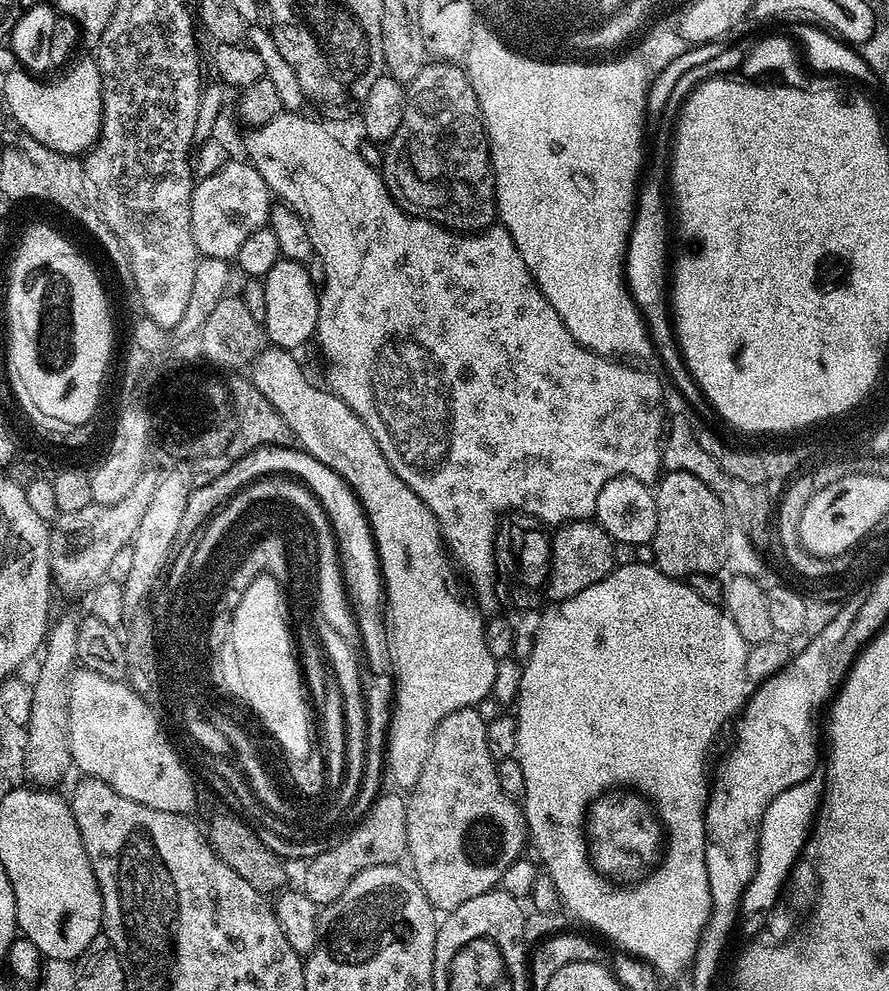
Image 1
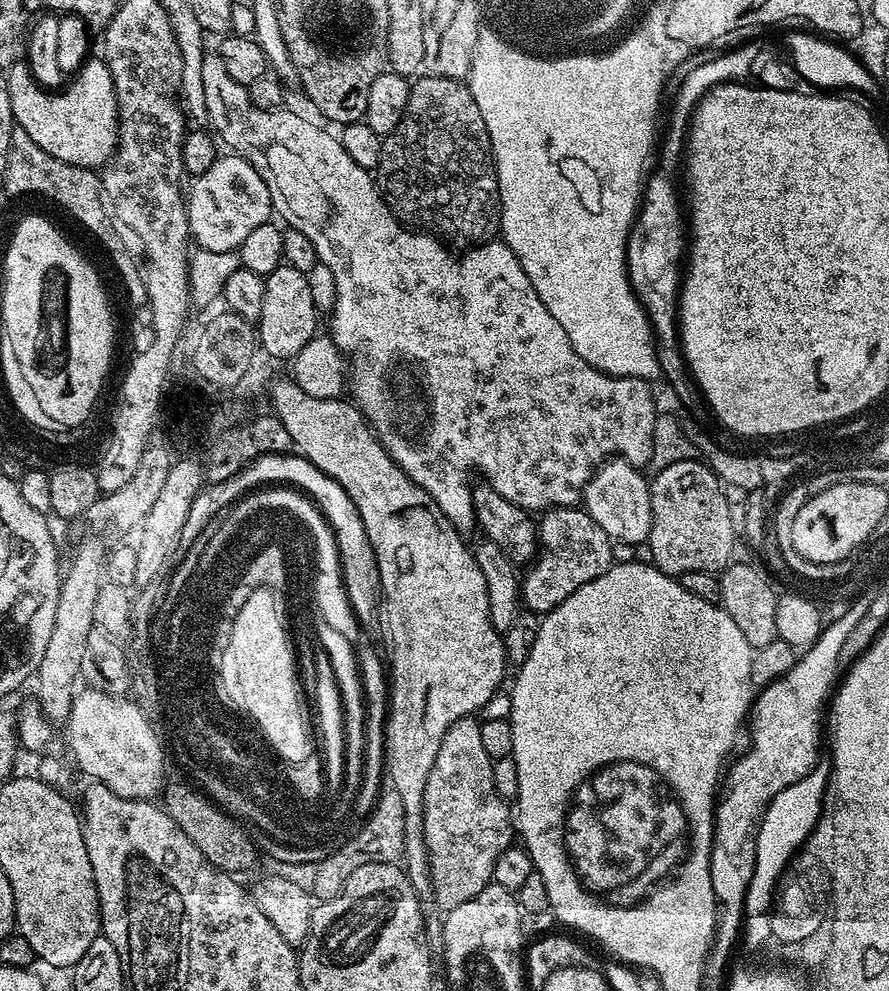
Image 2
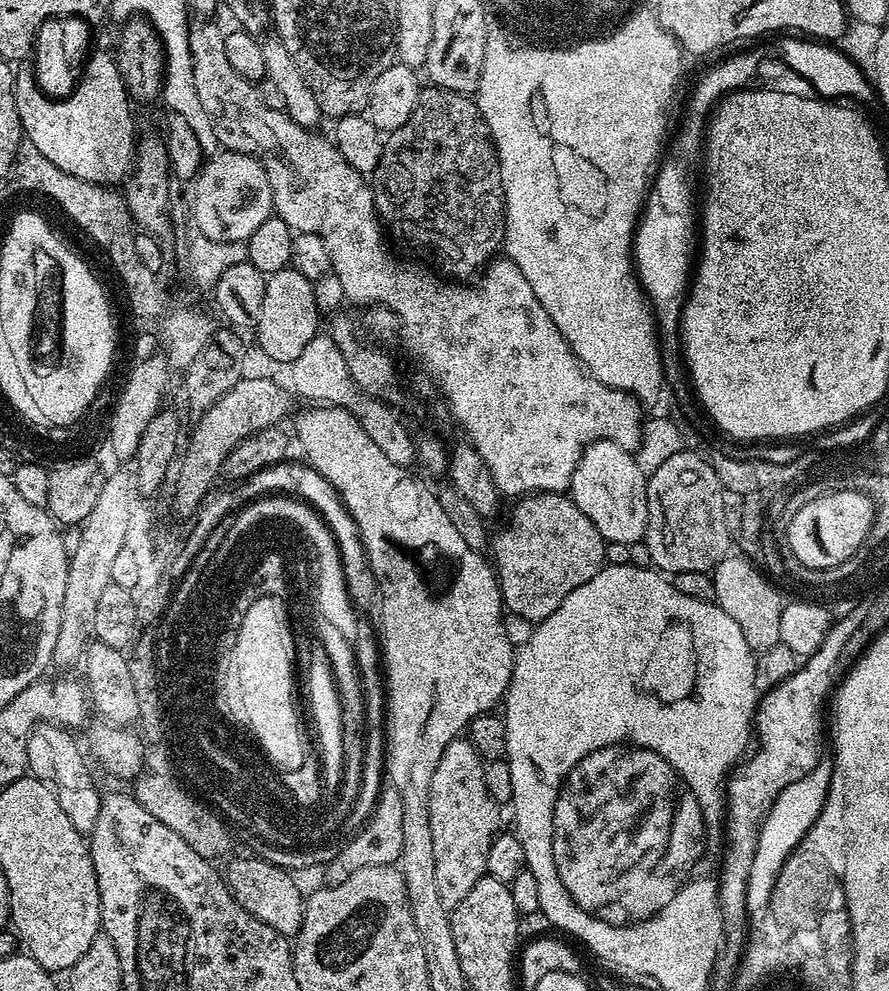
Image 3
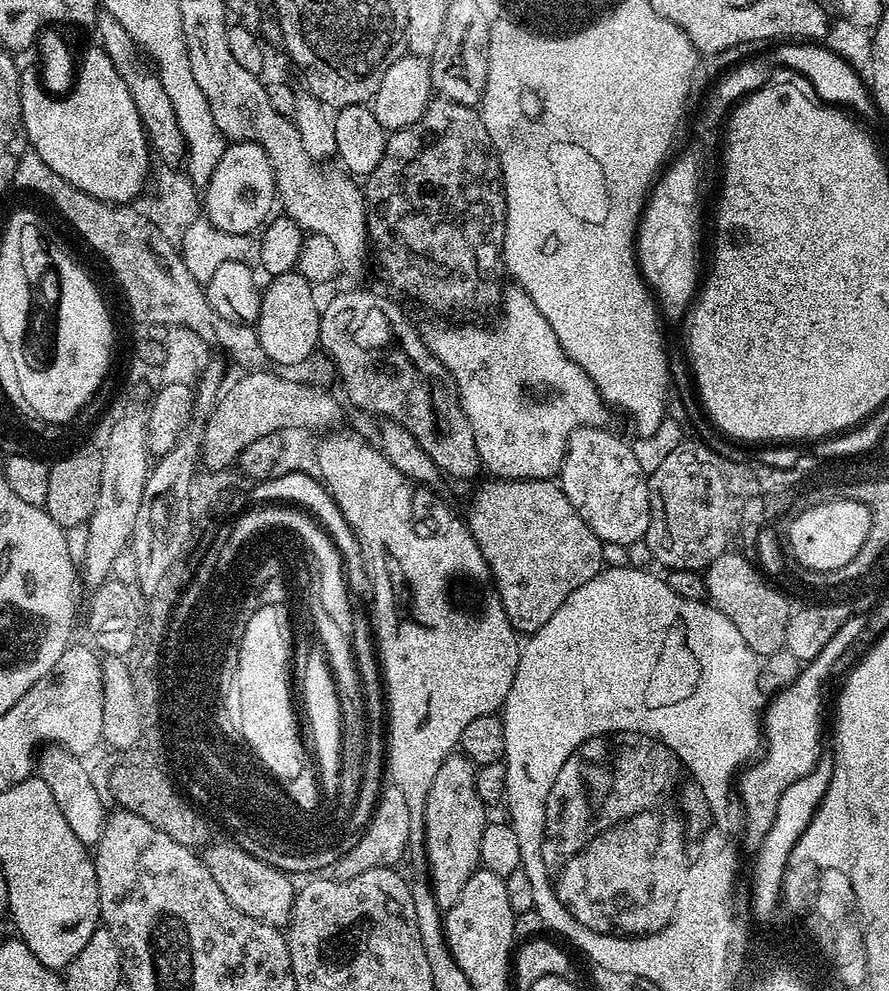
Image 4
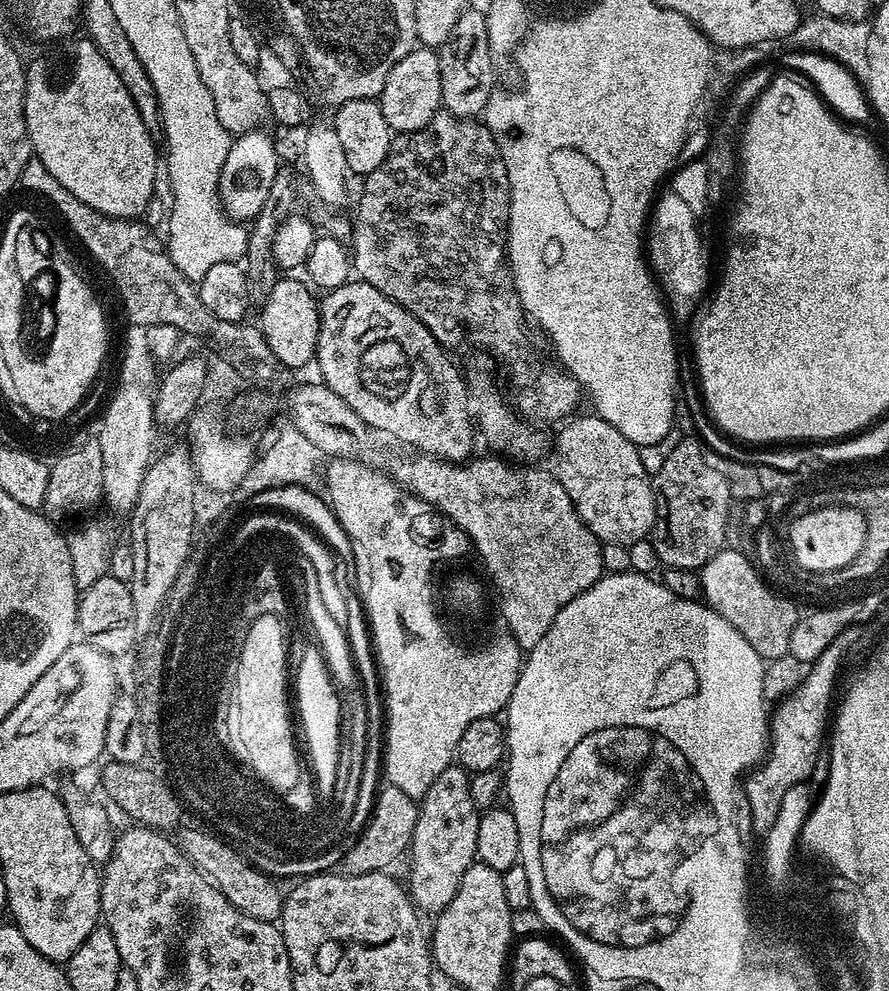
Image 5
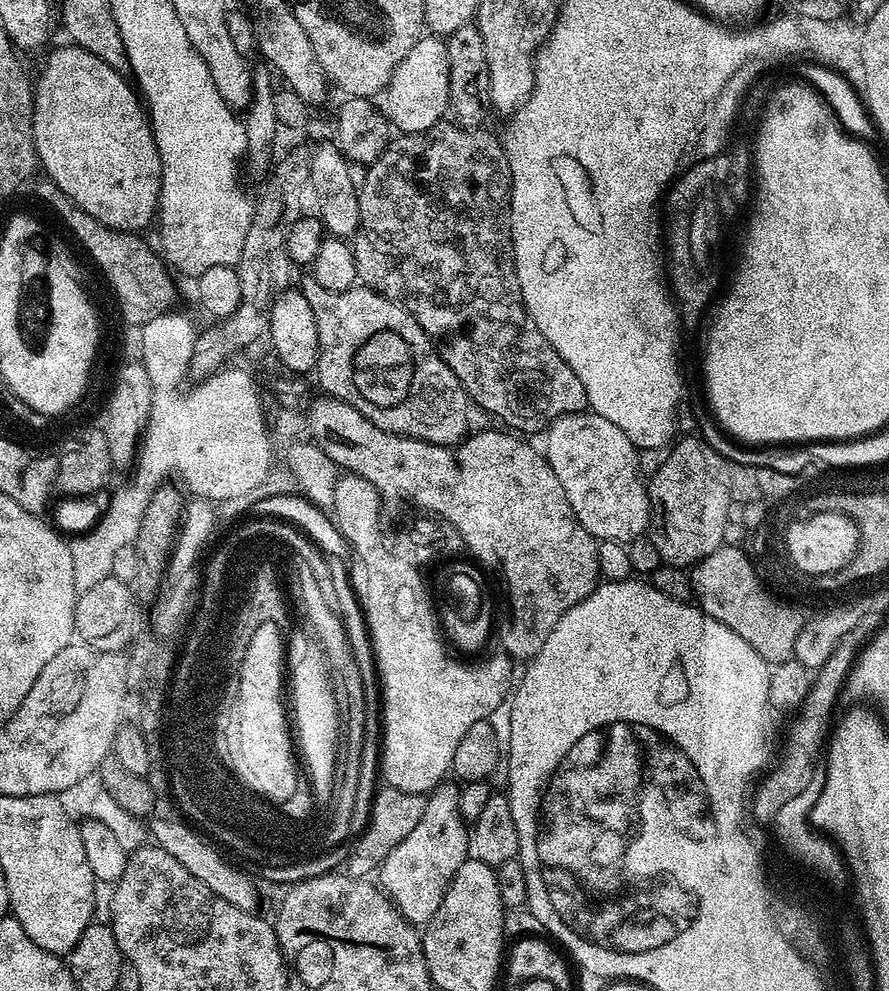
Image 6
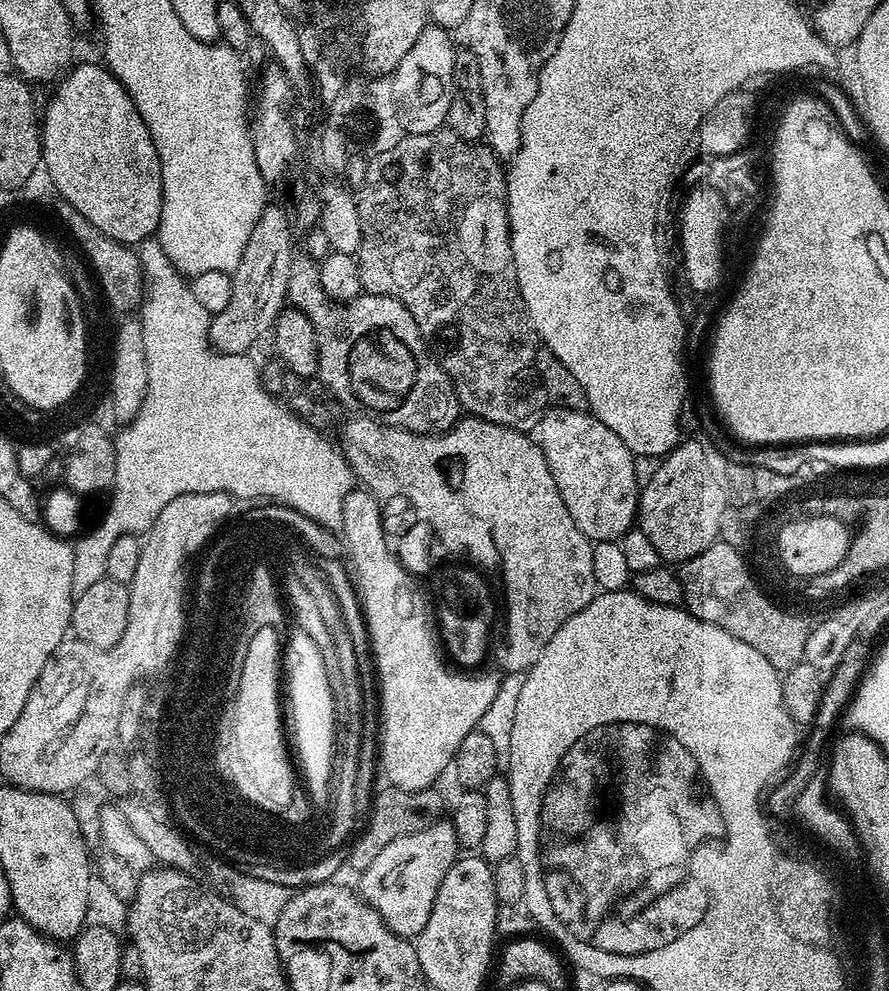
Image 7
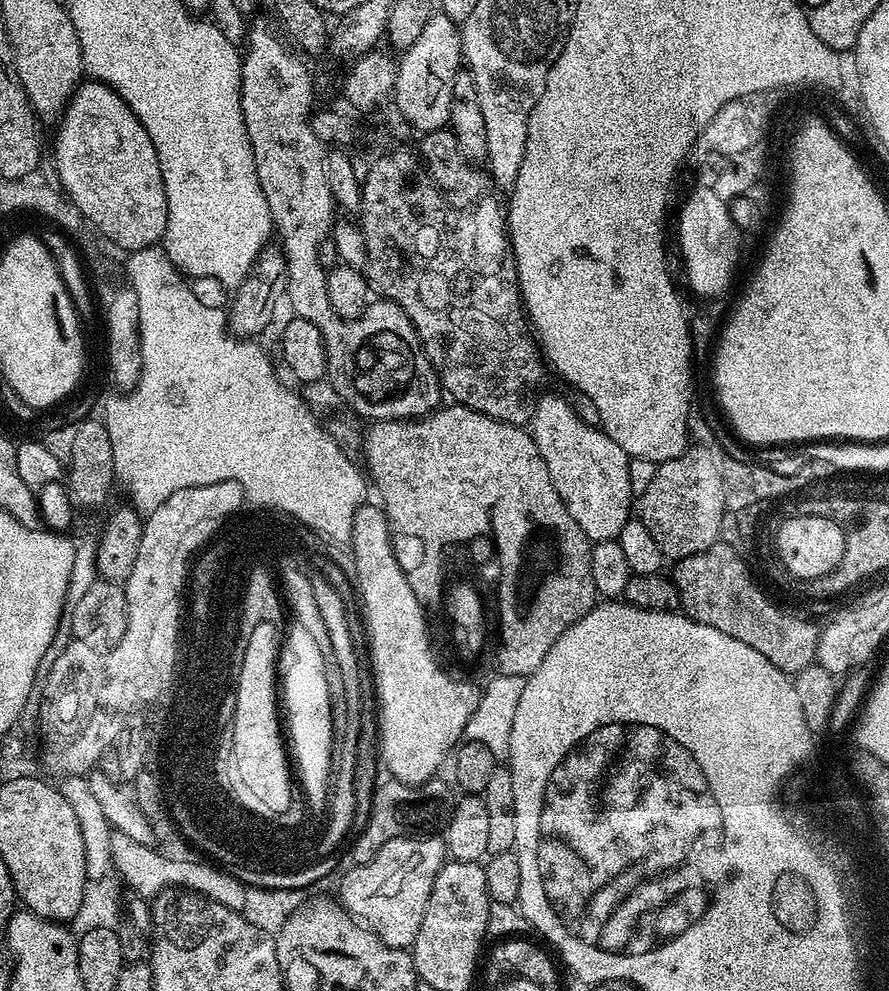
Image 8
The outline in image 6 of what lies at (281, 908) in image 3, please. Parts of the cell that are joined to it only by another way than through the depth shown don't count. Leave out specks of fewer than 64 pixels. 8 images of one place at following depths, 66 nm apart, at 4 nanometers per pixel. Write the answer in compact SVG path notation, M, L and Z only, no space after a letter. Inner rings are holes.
M173 818L156 820L150 824L150 836L152 840L156 839L153 840L155 847L166 850L166 854L170 854L170 858L182 862L182 866L186 866L186 870L190 870L190 874L194 874L194 878L198 878L198 882L210 886L210 890L214 890L214 894L226 898L226 902L230 902L230 906L238 906L238 910L247 912L251 912L257 907L255 905L256 892L252 889L251 878L246 873L239 872L234 865L227 864L222 854L224 852L211 839L205 838L199 831L194 830L191 823Z

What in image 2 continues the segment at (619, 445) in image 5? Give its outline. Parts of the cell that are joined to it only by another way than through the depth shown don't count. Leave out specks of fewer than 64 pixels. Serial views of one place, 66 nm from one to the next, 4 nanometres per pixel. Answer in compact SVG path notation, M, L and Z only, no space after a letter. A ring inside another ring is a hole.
M609 458L597 468L584 487L582 507L584 511L606 530L613 540L638 544L647 541L652 525L652 490L649 481L639 467L619 458Z

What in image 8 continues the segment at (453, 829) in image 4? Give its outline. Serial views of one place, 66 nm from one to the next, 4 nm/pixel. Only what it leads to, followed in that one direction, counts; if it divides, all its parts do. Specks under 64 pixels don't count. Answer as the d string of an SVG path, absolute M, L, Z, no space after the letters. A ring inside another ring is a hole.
M439 835L394 838L386 842L378 854L374 854L370 863L349 867L349 872L340 880L339 903L348 915L373 929L376 936L386 942L386 946L411 949L414 938L418 938L418 929L422 926L422 914L426 914L426 906L430 902L430 890L434 890L434 878L438 878L438 870L442 870L445 862L444 841Z

